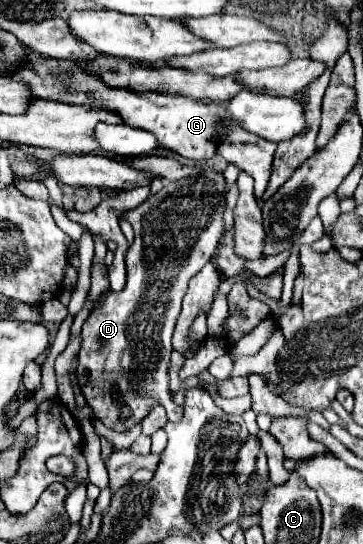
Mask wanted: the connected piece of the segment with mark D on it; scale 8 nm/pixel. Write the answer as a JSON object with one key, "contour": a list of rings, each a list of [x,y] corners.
{"contour":[[[209,172],[205,176],[183,178],[169,182],[157,194],[151,194],[141,206],[129,210],[123,218],[131,222],[135,230],[135,242],[127,250],[127,284],[121,292],[107,292],[103,300],[91,310],[81,332],[79,368],[77,380],[83,388],[87,404],[95,410],[95,416],[113,430],[127,430],[133,426],[133,396],[145,396],[141,402],[161,402],[169,420],[181,420],[181,406],[169,398],[169,356],[171,336],[177,316],[181,312],[181,300],[187,290],[187,282],[197,274],[215,254],[223,232],[225,200],[221,200],[221,172]]]}

